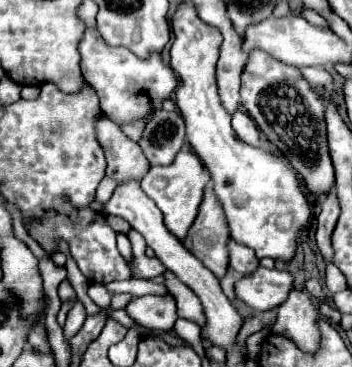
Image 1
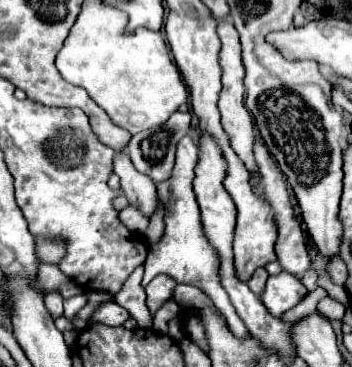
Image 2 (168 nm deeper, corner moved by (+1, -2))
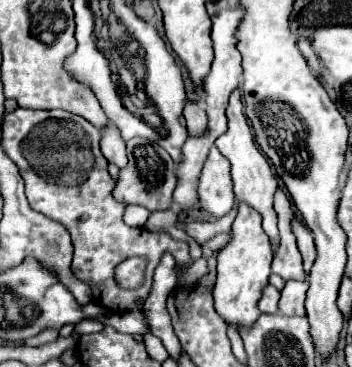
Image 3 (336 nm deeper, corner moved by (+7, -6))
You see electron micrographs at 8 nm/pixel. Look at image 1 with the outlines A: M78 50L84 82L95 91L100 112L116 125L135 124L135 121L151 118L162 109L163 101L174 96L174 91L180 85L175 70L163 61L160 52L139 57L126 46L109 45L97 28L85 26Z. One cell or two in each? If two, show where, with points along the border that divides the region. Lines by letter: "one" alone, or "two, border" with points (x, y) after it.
A: one

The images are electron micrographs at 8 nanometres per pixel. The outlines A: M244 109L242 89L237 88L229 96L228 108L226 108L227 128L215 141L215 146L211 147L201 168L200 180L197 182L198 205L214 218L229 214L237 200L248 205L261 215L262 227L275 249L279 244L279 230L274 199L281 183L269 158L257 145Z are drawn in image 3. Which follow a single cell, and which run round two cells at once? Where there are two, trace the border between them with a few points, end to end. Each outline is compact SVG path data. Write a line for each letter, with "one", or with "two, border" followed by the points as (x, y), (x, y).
A: two, border (215, 145), (230, 165), (232, 190), (237, 199)

